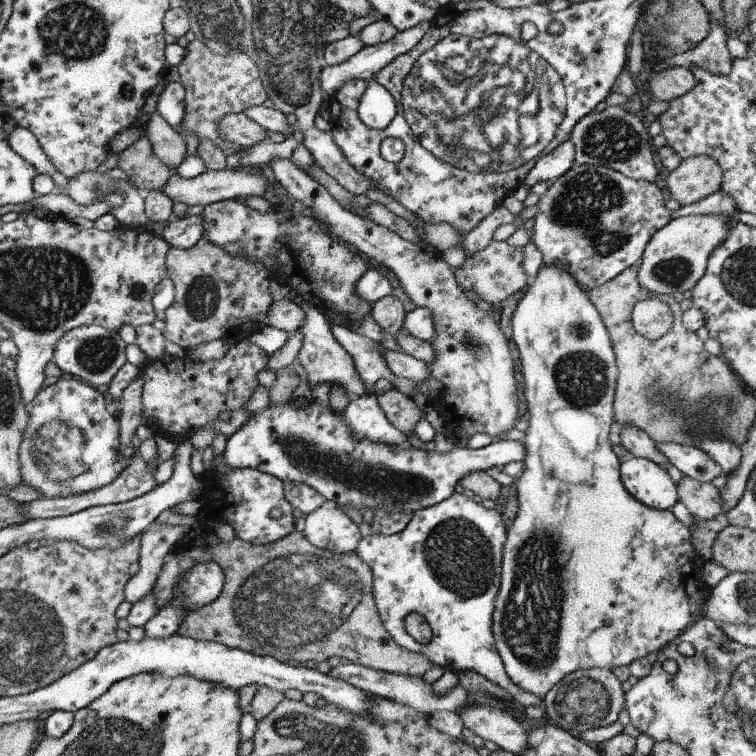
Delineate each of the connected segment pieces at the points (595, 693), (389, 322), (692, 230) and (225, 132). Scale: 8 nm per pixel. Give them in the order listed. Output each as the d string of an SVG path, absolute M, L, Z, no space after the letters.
M590 668L576 670L554 685L544 696L545 721L563 728L572 736L579 737L582 732L614 724L618 714L625 708L625 693L622 683L611 669Z
M388 295L373 302L371 305L371 316L378 323L378 326L385 330L386 333L396 337L406 316L402 301L394 295Z
M724 214L721 216L688 215L672 219L666 226L655 232L645 248L639 261L640 286L661 295L692 291L696 282L704 276L710 254L726 240L730 232L728 220L730 220L730 215Z
M244 113L224 115L218 124L218 130L224 140L230 140L232 144L238 144L242 148L251 147L268 138L266 130Z

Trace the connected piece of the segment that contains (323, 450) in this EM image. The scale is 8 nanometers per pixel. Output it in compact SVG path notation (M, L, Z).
M314 399L310 400L309 405L308 403L304 405L305 407L301 406L295 408L294 406L293 408L289 401L280 404L270 403L266 408L263 408L257 413L253 413L252 418L250 418L240 430L236 430L232 436L228 437L229 439L227 440L225 451L223 452L224 466L226 466L228 470L252 468L276 476L276 478L282 480L282 482L303 482L304 484L309 484L310 488L314 488L318 494L326 498L328 503L339 506L340 508L358 509L359 513L362 513L364 508L368 508L373 511L373 514L376 514L376 512L384 512L384 514L404 512L404 514L412 515L413 512L444 502L449 496L452 496L456 483L464 479L470 473L485 471L489 468L502 468L504 465L510 464L511 462L523 462L524 458L526 458L526 446L524 446L524 442L514 440L493 442L479 449L454 447L448 454L440 454L440 452L436 452L435 450L427 451L420 448L407 448L404 444L382 444L382 442L370 442L370 440L356 440L356 438L352 438L352 432L350 432L350 428L348 428L348 422L344 420L343 412L337 413L332 410L331 407L328 407L328 405L324 406L324 404L315 403Z

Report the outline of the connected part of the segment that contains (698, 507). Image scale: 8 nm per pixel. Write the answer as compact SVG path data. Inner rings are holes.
M683 476L677 484L680 502L699 520L712 520L722 515L720 492L711 483L698 482Z

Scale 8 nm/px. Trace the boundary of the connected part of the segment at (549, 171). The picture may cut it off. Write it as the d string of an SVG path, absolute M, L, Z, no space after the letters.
M572 141L560 144L550 154L539 157L534 168L525 176L524 186L531 189L537 182L555 181L574 166L574 158L575 148Z

